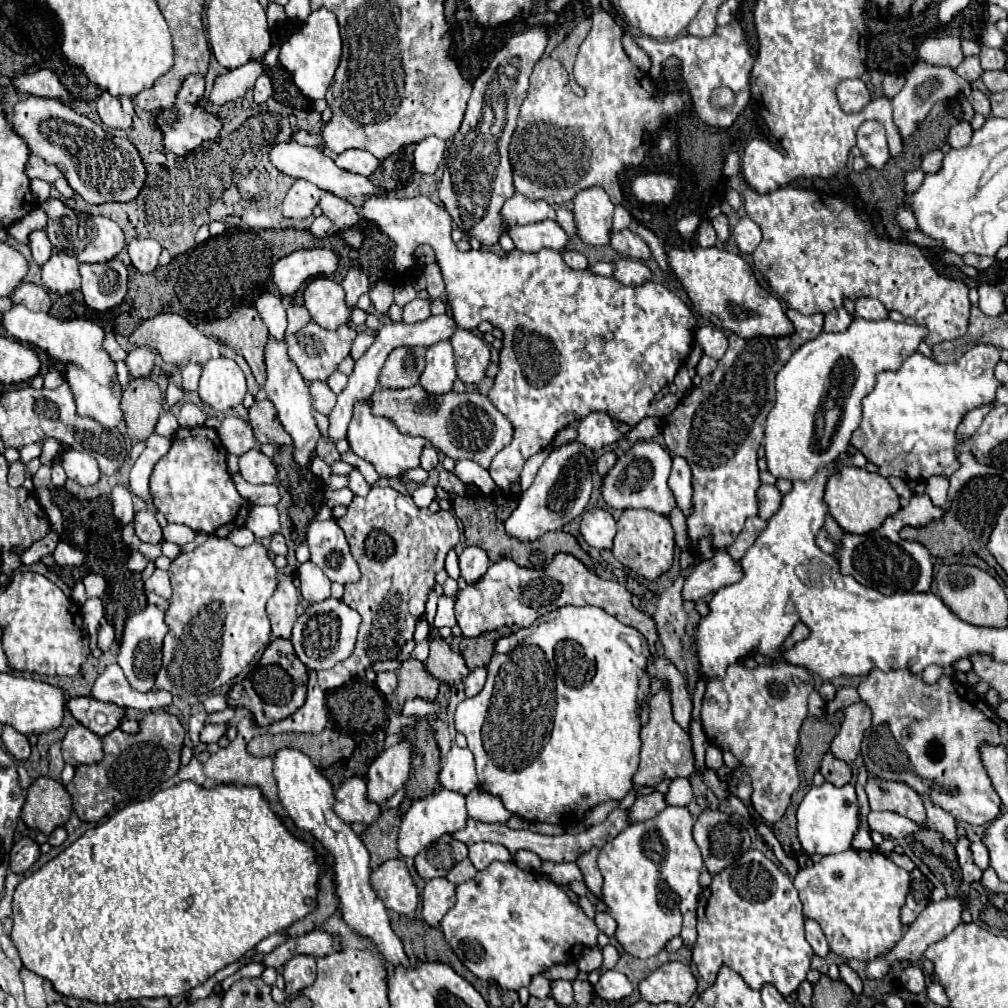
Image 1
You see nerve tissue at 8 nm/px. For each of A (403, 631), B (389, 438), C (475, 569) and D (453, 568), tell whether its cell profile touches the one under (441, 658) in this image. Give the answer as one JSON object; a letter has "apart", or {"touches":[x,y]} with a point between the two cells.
{"A":"apart","B":"apart","C":"apart","D":"apart"}

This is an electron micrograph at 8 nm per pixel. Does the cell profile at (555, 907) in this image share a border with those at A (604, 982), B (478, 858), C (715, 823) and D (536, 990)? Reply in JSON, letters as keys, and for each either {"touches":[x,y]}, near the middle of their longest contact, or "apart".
{"A":"apart","B":{"touches":[493,861]},"C":"apart","D":{"touches":[534,977]}}

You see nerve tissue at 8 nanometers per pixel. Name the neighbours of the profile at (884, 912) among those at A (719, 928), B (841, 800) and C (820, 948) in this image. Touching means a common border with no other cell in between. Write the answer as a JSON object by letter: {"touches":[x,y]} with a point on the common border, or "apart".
{"A":{"touches":[798,897]},"B":{"touches":[838,852]},"C":{"touches":[821,928]}}

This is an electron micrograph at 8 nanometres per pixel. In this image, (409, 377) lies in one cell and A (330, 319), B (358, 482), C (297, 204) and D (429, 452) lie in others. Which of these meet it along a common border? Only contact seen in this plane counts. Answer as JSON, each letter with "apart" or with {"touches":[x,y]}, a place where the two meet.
{"A":"apart","B":"apart","C":"apart","D":"apart"}

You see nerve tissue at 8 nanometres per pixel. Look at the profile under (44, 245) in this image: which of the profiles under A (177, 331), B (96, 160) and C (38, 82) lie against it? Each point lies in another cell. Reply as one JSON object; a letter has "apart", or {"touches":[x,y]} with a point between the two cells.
{"A":"apart","B":"apart","C":"apart"}

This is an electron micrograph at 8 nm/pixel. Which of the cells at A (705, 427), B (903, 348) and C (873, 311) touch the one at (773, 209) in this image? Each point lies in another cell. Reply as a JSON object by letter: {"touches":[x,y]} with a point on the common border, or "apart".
{"A":{"touches":[805,313]},"B":{"touches":[926,327]},"C":{"touches":[873,298]}}

